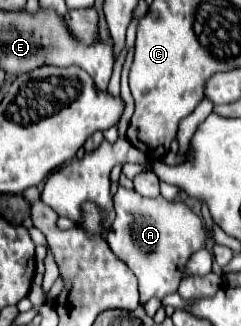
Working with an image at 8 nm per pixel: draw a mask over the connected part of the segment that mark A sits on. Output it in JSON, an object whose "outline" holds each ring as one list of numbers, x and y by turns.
{"outline":[[118,186,118,192,114,194,114,208,116,220,106,240,110,250,136,274,140,304,146,304,150,298,162,300,166,294,176,292,190,256,206,246,202,220,184,202,168,202,162,196,144,198,124,186]]}

